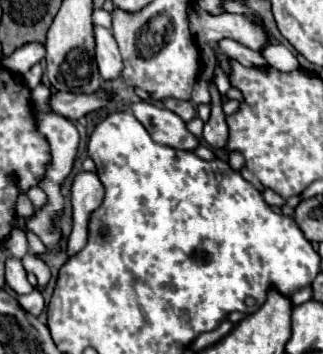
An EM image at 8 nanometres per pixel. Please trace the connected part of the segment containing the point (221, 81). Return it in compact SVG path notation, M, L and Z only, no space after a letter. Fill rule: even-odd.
M216 67L216 87L218 87L220 95L222 95L222 103L226 103L226 101L228 101L226 93L228 93L228 89L230 89L230 81L228 81L226 73L224 73L220 67Z

